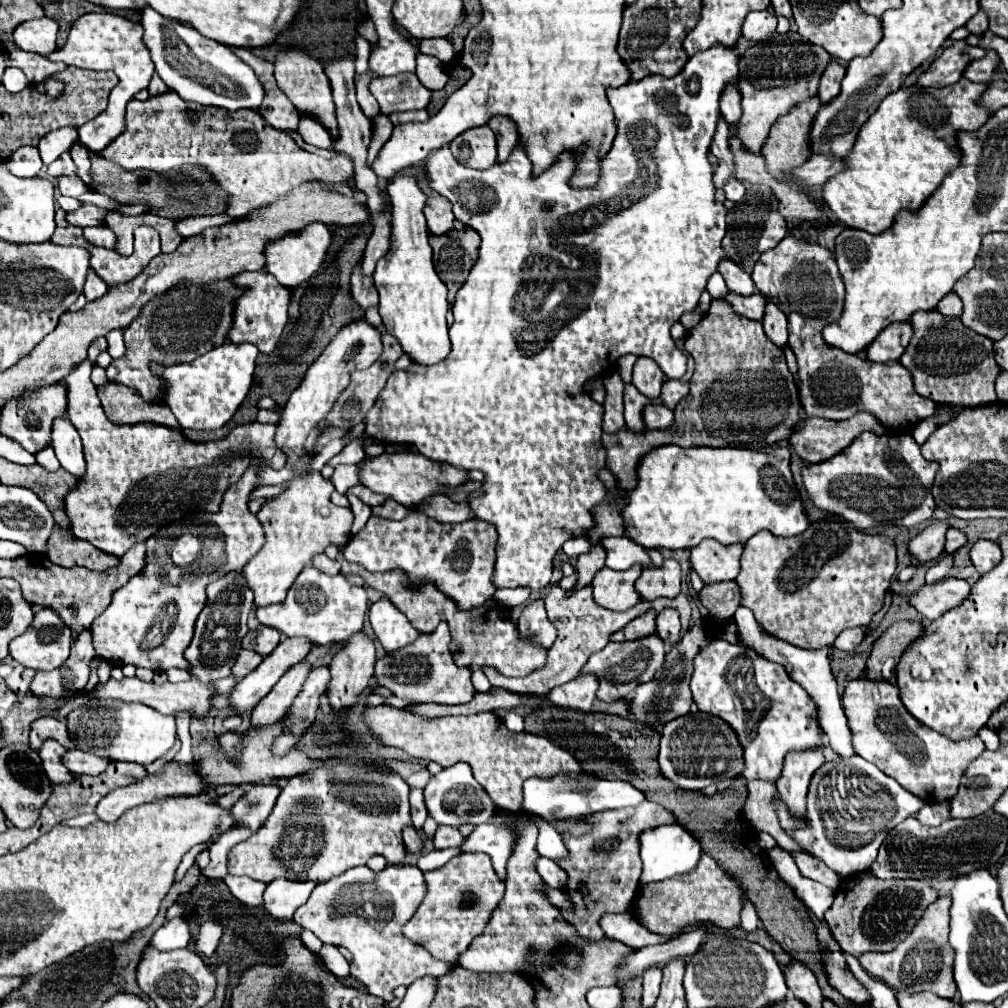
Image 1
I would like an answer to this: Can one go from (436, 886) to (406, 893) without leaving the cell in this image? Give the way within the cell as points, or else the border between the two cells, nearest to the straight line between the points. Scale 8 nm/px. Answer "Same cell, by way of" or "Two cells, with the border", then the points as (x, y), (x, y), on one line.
Two cells, with the border (424, 873), (427, 894), (424, 896), (423, 902), (419, 905), (415, 915), (402, 928), (403, 935), (406, 935), (412, 942), (421, 946)

